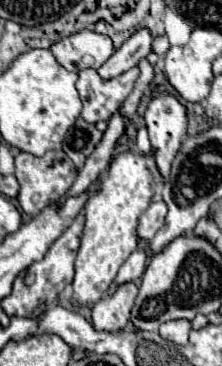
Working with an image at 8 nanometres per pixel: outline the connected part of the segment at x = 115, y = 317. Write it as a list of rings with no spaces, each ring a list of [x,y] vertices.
[[[123,283],[113,295],[105,295],[91,311],[91,325],[97,331],[121,331],[129,323],[129,313],[137,297],[135,283]]]

